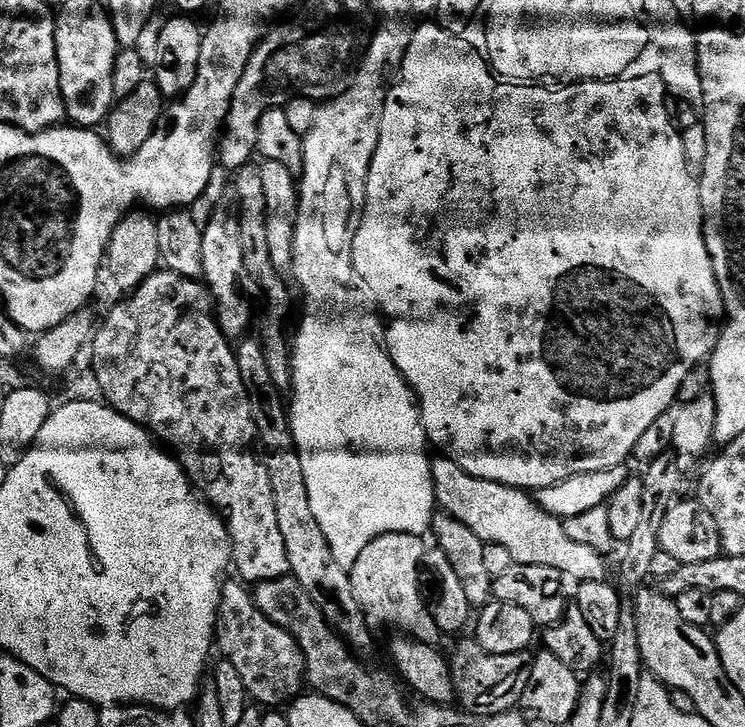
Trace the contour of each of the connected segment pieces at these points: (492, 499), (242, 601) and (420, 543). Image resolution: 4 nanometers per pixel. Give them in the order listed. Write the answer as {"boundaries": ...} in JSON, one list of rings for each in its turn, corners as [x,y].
{"boundaries":[[[[441,455],[432,460],[432,485],[439,511],[448,512],[464,526],[470,526],[484,545],[504,547],[513,564],[550,566],[575,582],[605,579],[605,557],[590,550],[590,546],[578,546],[578,542],[572,541],[566,534],[564,521],[542,510],[525,489],[474,478]]],[[[225,583],[220,590],[215,647],[221,652],[219,655],[230,661],[234,670],[238,670],[242,686],[246,686],[249,697],[257,705],[287,705],[301,695],[300,683],[303,685],[306,680],[304,652],[290,633],[270,622],[270,618],[258,610],[253,593],[243,583],[235,583]]],[[[386,534],[382,538],[374,538],[374,542],[370,542],[370,546],[366,546],[366,550],[362,550],[362,554],[358,554],[358,558],[354,562],[354,566],[350,570],[352,578],[352,589],[354,590],[354,598],[358,598],[360,609],[364,612],[364,619],[368,621],[373,629],[379,628],[401,628],[401,633],[407,634],[409,637],[421,640],[424,644],[435,645],[436,639],[441,639],[442,633],[436,629],[436,623],[432,617],[432,609],[426,603],[424,604],[424,596],[420,593],[420,568],[422,572],[422,565],[426,560],[426,547],[424,548],[425,541],[418,536],[411,536],[410,534]]]]}

